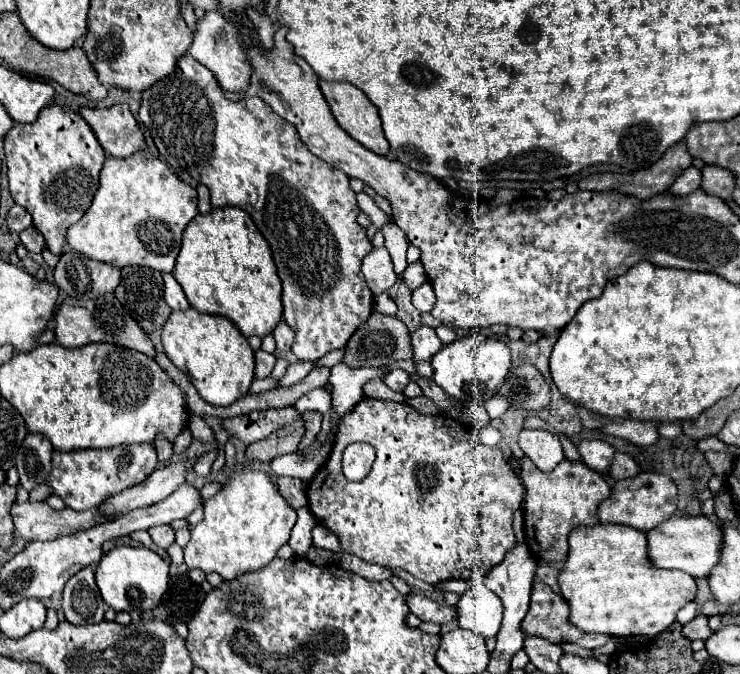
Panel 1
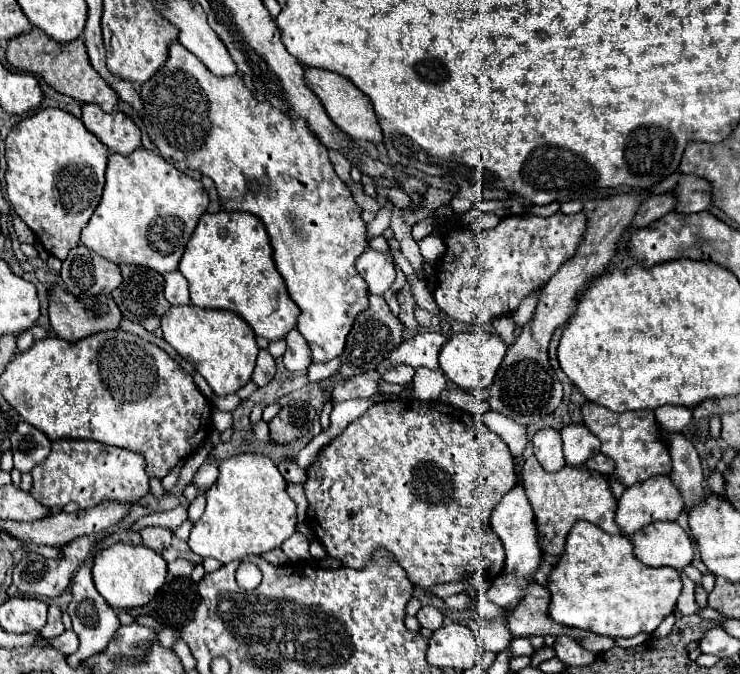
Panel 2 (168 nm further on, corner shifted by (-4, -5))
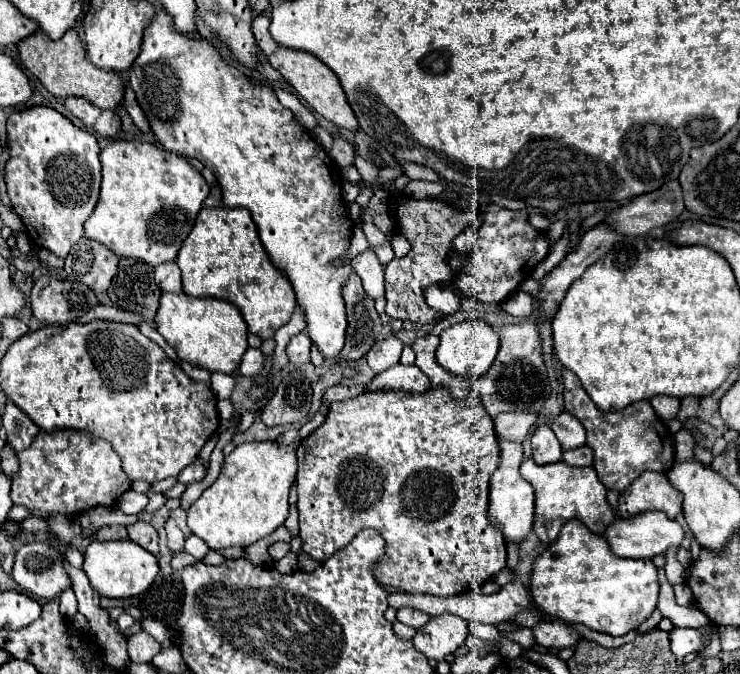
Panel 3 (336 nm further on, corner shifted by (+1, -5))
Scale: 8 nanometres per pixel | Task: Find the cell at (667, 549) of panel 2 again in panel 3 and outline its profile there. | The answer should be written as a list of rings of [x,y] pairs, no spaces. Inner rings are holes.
[[[650,511],[642,513],[640,517],[630,517],[630,519],[618,519],[614,525],[606,529],[604,535],[612,547],[612,551],[618,557],[630,557],[630,559],[654,559],[656,555],[666,555],[670,547],[680,547],[684,539],[682,527],[668,519],[664,513]]]

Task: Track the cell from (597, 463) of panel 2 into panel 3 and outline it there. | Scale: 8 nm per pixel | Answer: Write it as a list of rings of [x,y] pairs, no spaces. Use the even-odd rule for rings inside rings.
[[[588,445],[584,447],[578,447],[574,451],[564,451],[564,463],[572,465],[572,467],[588,467],[594,463],[594,453]]]

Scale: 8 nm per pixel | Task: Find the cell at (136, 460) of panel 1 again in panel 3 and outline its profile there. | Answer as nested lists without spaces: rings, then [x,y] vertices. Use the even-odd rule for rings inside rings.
[[[64,429],[54,433],[40,431],[32,447],[18,453],[20,469],[12,479],[12,501],[28,507],[36,517],[50,513],[76,515],[100,505],[116,505],[122,493],[132,489],[114,447],[90,433]]]

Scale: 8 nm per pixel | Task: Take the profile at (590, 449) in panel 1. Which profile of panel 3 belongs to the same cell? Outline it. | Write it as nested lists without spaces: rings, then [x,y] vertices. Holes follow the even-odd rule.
[[[568,411],[560,413],[554,423],[552,423],[552,431],[554,435],[558,437],[560,445],[564,451],[570,451],[570,449],[576,449],[576,447],[582,447],[586,445],[586,429],[582,427],[582,423],[570,415]]]

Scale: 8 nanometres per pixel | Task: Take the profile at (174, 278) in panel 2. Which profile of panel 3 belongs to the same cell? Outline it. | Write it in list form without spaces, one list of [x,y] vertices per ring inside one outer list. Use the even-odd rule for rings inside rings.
[[[174,261],[162,263],[156,267],[156,285],[164,293],[182,293],[182,279],[180,279],[180,269]]]

